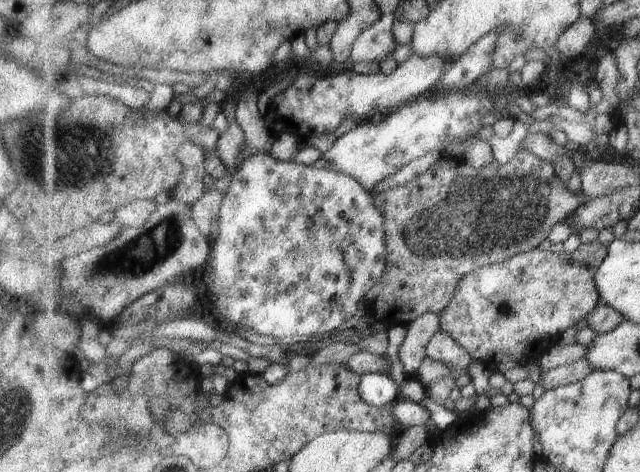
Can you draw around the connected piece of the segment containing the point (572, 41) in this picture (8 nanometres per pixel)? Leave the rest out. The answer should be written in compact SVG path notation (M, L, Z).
M581 16L580 20L563 34L556 46L556 54L568 58L580 56L595 38L595 22L592 18Z

